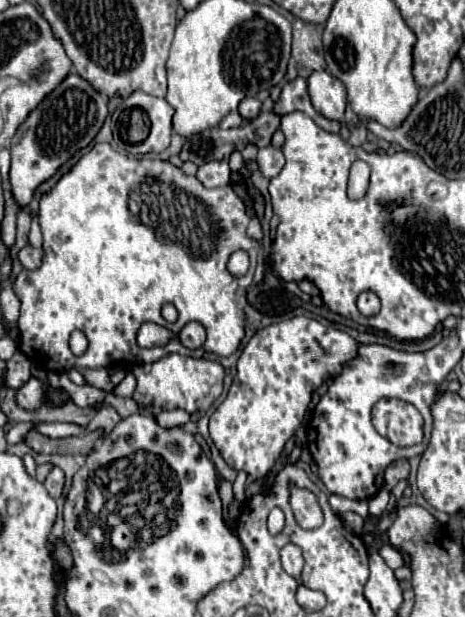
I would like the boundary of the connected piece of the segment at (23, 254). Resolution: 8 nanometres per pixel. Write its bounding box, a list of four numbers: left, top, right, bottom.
[18,245,42,269]

